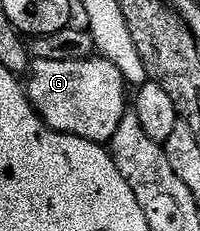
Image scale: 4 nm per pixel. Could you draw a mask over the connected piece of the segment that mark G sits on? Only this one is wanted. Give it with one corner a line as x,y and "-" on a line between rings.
104,57
81,61
34,60
25,79
25,90
45,125
94,143
110,144
117,125
121,125
121,117
129,111
129,86
117,66

